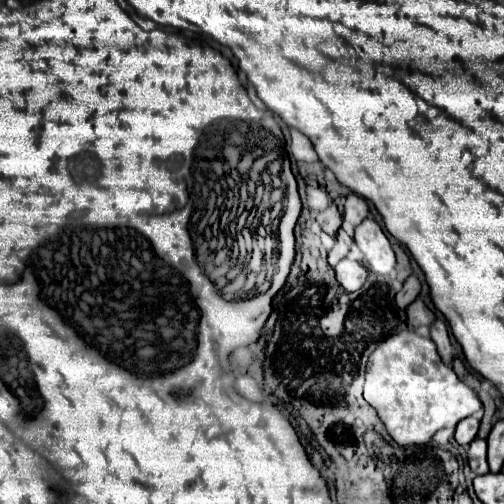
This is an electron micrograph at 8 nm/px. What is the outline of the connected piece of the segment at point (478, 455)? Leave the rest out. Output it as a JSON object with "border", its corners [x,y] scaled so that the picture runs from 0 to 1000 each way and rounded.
{"border":[[[944,869],[929,889],[929,921],[940,940],[964,940],[968,917],[964,917],[964,873]]]}

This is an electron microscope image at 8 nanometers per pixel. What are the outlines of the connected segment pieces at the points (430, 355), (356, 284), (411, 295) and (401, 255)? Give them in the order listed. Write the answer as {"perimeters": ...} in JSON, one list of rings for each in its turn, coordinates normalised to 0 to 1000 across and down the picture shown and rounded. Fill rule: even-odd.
{"perimeters":[[[[798,655],[766,671],[738,698],[726,730],[722,790],[750,817],[790,885],[849,881],[873,849],[901,849],[917,829],[956,810],[944,778],[909,754],[897,726],[873,714],[865,683],[821,655]]],[[[683,512],[663,536],[667,536],[667,556],[687,579],[714,575],[730,548],[730,536],[714,520],[702,520],[694,512]]],[[[813,548],[813,552],[802,560],[798,575],[786,583],[786,603],[790,603],[790,611],[802,615],[810,603],[817,603],[817,599],[829,591],[829,583],[833,583],[833,560],[829,560],[825,548]]],[[[782,484],[782,500],[786,500],[786,540],[790,540],[790,556],[802,560],[817,544],[813,512],[810,512],[806,496],[794,484]]]]}

